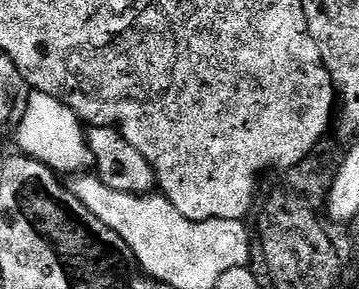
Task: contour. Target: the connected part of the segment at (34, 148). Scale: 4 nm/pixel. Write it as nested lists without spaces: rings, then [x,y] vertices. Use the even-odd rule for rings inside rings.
[[[33,91],[24,98],[23,108],[19,113],[20,119],[21,122],[17,125],[16,148],[26,157],[41,161],[61,175],[73,175],[90,168],[87,129],[71,107],[67,107],[51,95]]]

